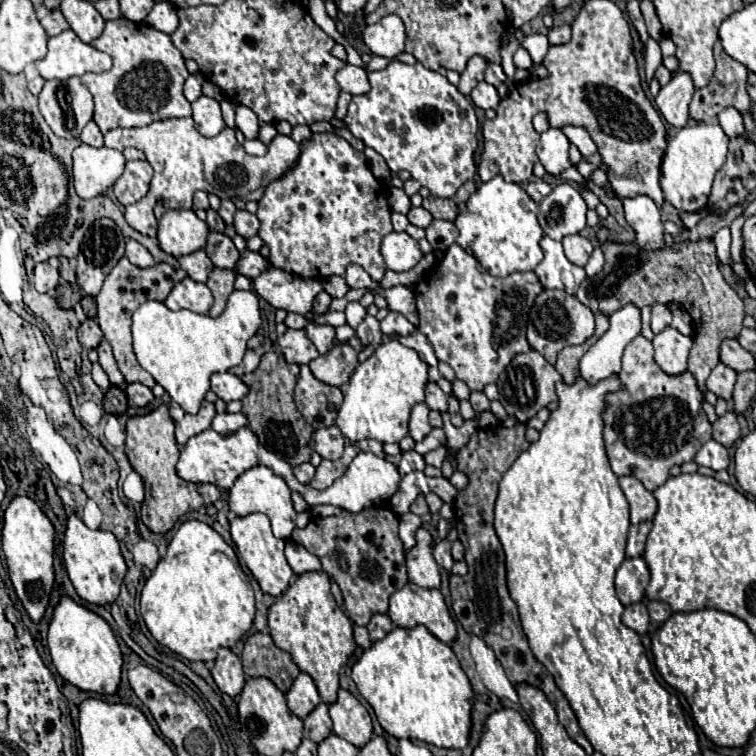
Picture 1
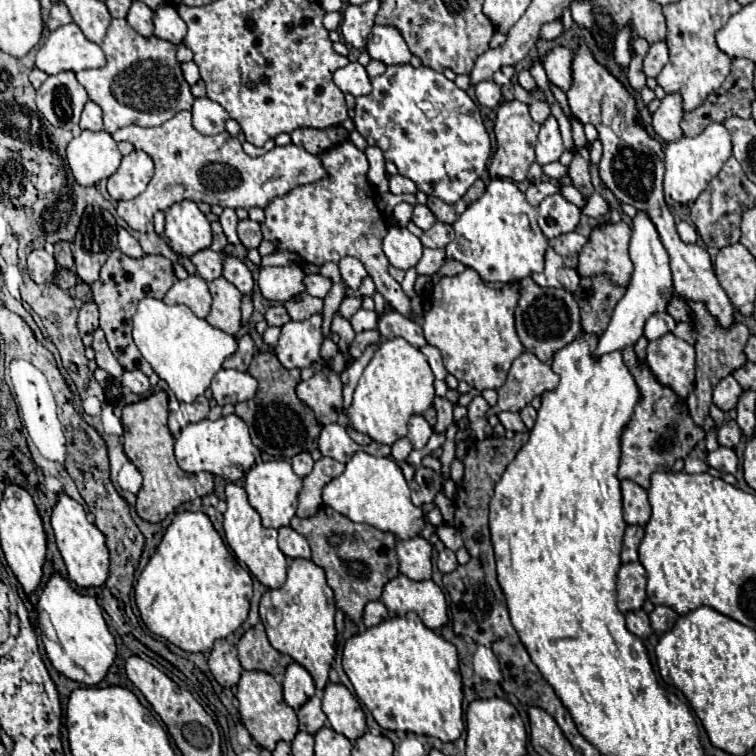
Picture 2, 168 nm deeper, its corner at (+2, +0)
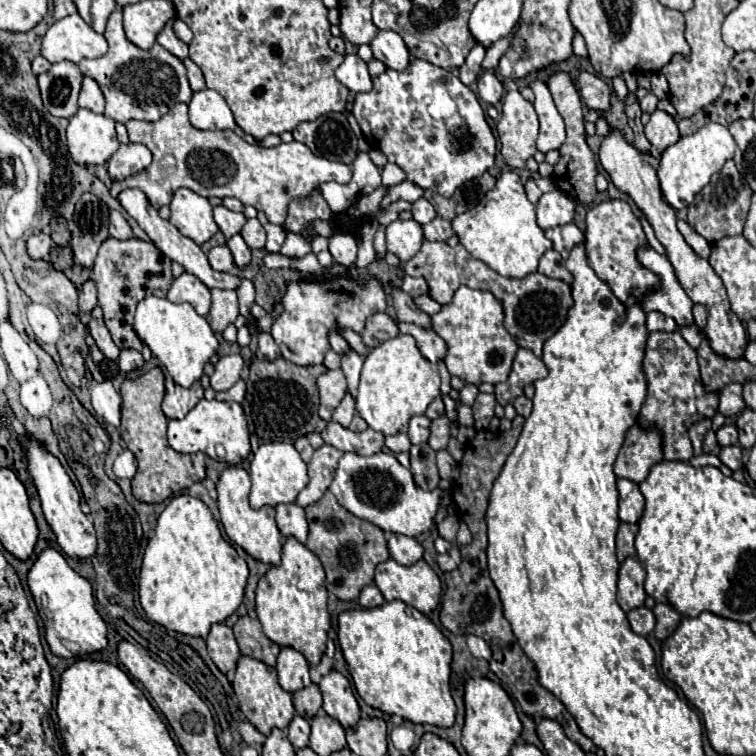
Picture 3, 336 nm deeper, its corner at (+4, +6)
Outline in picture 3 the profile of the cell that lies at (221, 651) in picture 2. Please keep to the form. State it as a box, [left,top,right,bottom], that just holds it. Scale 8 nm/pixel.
[206,624,240,674]

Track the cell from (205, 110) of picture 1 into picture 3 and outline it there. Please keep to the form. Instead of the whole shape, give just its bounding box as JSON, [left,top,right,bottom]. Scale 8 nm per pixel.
[190,90,236,130]

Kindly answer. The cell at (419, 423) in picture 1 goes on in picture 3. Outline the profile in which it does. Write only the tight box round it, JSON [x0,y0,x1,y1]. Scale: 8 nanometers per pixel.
[408,416,430,444]

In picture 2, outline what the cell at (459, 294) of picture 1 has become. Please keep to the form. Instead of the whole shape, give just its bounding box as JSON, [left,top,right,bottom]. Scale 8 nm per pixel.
[422,266,524,392]

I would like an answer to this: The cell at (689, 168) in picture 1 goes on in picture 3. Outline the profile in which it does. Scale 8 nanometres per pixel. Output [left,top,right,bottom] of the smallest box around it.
[658,124,736,210]

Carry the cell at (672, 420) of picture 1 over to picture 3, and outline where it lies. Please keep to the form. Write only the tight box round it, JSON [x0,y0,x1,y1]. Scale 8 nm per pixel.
[614,426,662,484]

